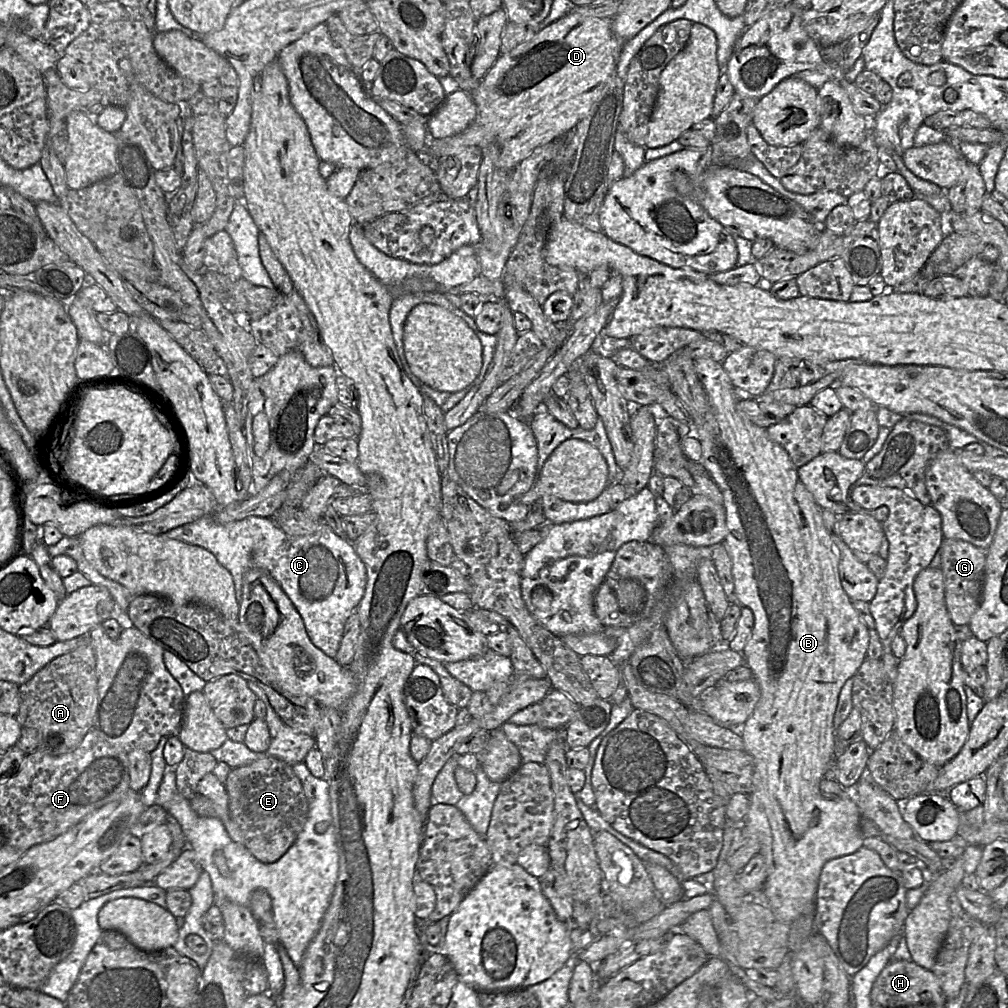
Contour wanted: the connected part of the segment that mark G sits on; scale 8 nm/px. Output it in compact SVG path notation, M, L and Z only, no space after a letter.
M944 538L940 547L945 604L954 625L967 625L978 609L984 587L987 550L960 539Z

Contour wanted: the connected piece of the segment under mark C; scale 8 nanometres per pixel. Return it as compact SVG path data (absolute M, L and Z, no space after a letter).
M209 514L160 536L210 551L231 573L238 600L242 596L245 574L255 568L266 571L301 615L312 643L335 659L346 621L357 610L365 593L367 571L353 543L338 536L326 523L313 534L289 536L271 517L249 516L223 524Z

